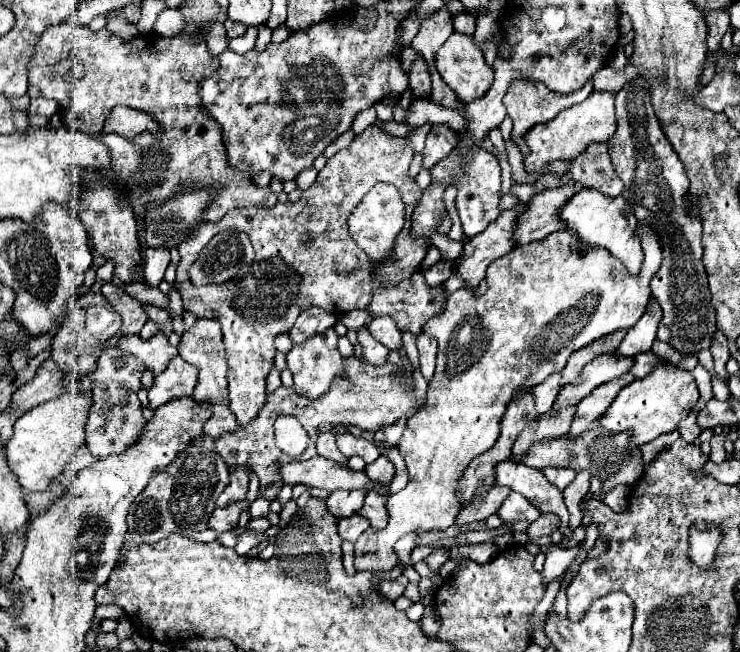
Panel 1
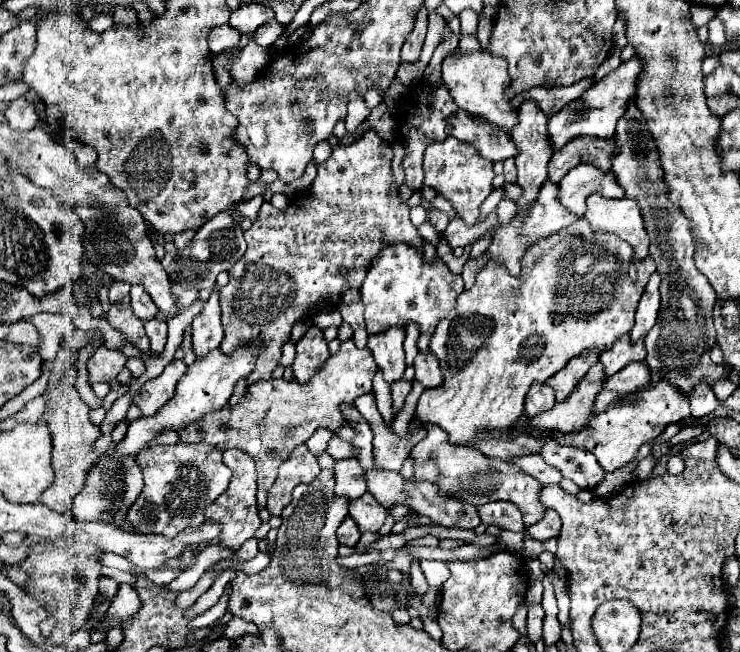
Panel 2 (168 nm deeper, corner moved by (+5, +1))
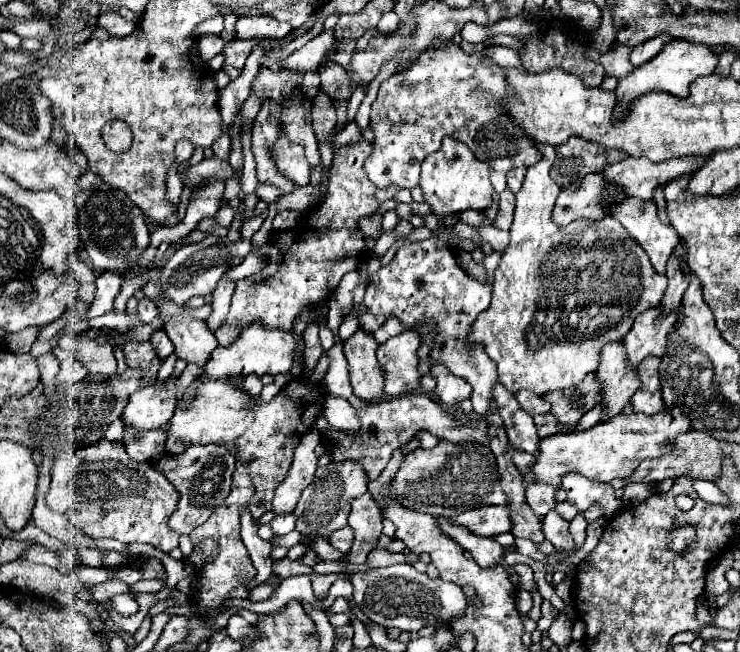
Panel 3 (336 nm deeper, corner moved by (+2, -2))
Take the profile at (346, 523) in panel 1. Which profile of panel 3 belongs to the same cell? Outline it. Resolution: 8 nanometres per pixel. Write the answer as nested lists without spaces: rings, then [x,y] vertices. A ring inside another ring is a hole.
[[[343,526],[339,530],[335,530],[333,534],[329,534],[329,544],[339,550],[339,552],[349,552],[353,546],[353,530],[349,526]]]

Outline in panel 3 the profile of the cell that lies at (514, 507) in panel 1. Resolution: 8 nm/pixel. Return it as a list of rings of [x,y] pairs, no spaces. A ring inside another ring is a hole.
[[[485,506],[457,516],[449,516],[447,520],[451,524],[467,528],[477,536],[489,536],[489,538],[503,532],[511,532],[511,526],[513,526],[507,506]]]

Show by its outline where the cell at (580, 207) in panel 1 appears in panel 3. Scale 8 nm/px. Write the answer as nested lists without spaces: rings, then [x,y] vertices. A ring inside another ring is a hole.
[[[627,198],[625,202],[611,208],[611,216],[619,220],[629,234],[641,244],[641,248],[651,258],[653,268],[665,274],[665,262],[673,248],[679,244],[679,236],[671,224],[663,224],[657,218],[657,204],[637,198]]]

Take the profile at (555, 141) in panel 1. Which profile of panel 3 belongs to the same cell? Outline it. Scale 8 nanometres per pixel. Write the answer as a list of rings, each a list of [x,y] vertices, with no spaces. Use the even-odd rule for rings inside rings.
[[[671,40],[669,44],[663,46],[663,50],[653,60],[649,60],[647,64],[635,68],[629,76],[619,80],[619,86],[617,86],[617,102],[619,102],[619,106],[615,110],[615,116],[621,118],[625,114],[627,104],[635,96],[641,96],[645,92],[659,90],[659,92],[669,92],[669,94],[679,96],[679,98],[689,96],[689,86],[693,84],[693,80],[699,78],[699,76],[713,74],[717,64],[719,64],[719,56],[709,46],[687,42],[687,40]]]

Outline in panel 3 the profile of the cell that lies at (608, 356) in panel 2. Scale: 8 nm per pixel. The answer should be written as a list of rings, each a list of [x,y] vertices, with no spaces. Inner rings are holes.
[[[649,308],[637,316],[629,336],[623,344],[627,348],[629,364],[639,366],[645,356],[663,356],[667,352],[667,336],[673,332],[675,324],[681,320],[681,308],[663,314],[661,308]]]

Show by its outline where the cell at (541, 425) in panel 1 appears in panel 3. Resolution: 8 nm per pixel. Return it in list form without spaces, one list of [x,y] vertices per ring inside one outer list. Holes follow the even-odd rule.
[[[623,342],[605,344],[605,348],[601,350],[601,368],[597,370],[597,376],[605,392],[603,400],[607,404],[605,420],[609,420],[623,412],[635,390],[641,386],[637,368],[627,364],[627,352]]]

